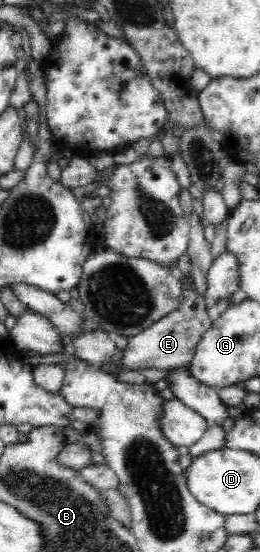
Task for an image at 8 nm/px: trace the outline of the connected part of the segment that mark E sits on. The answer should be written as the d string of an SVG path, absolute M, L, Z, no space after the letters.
M188 293L183 297L177 310L156 322L152 327L144 329L140 334L127 338L120 362L100 367L102 371L116 378L122 369L135 370L156 368L156 370L172 370L188 366L193 360L196 348L204 333L210 330L212 323L207 316L207 306L199 293Z

